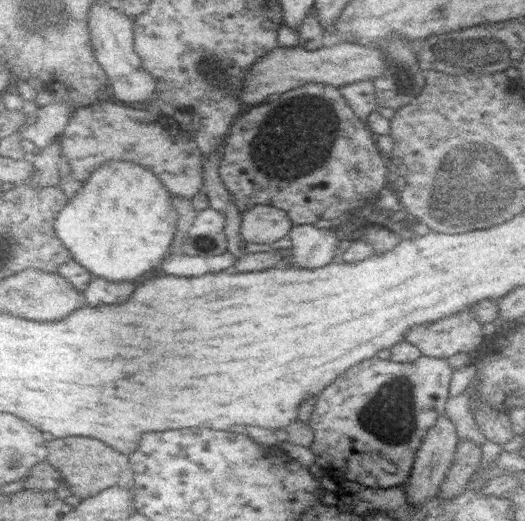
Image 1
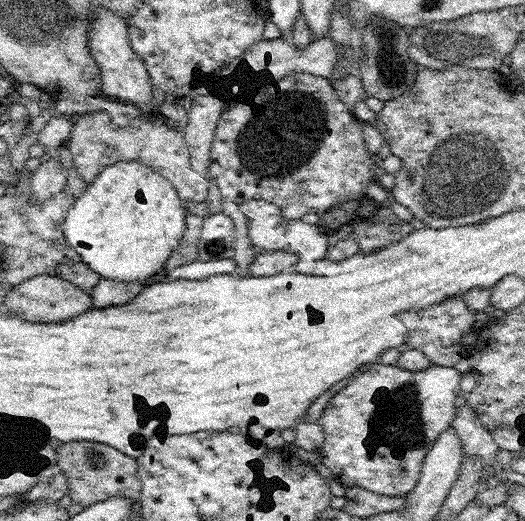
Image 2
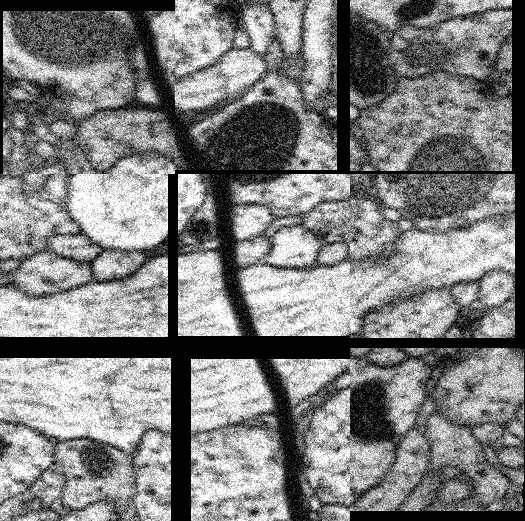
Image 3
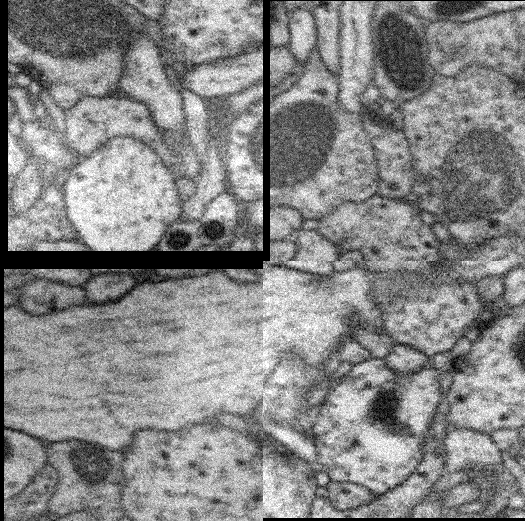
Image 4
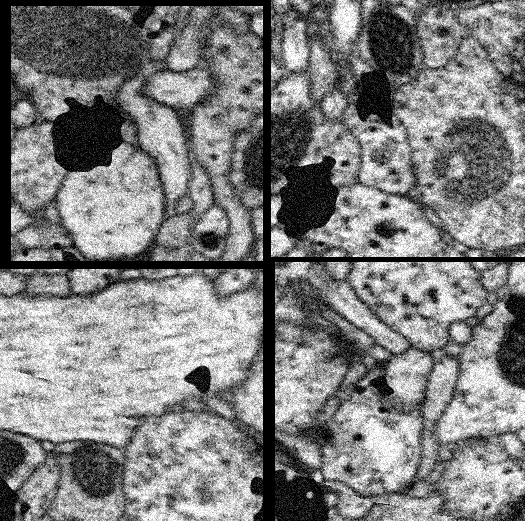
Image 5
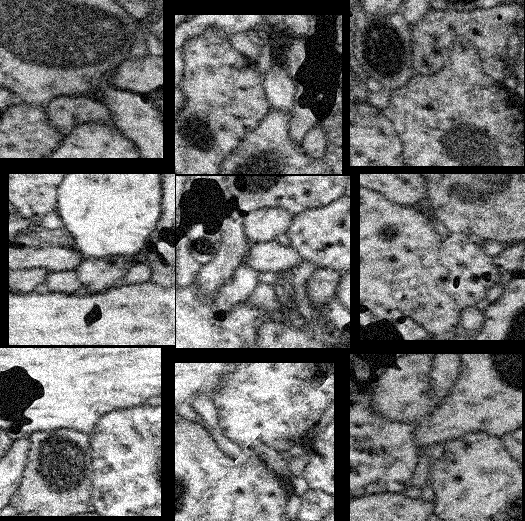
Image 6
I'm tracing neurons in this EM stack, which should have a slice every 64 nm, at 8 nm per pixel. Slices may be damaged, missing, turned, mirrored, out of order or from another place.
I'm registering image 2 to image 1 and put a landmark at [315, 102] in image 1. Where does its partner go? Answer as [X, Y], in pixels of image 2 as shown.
[306, 96]

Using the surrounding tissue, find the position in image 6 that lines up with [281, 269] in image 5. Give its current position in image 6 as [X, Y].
[271, 280]

